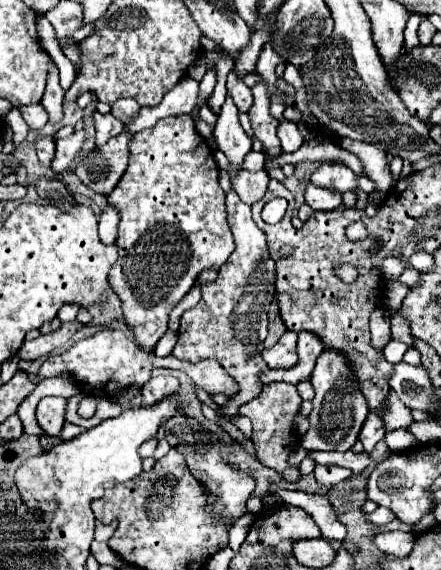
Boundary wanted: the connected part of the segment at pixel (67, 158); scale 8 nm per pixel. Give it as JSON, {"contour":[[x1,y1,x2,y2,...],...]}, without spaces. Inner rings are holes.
{"contour":[[74,131,72,135,64,137,64,139,56,139,56,157,52,161,52,169,56,173,66,171,66,167,74,161,74,157,80,153,82,145,86,139,86,131]]}

